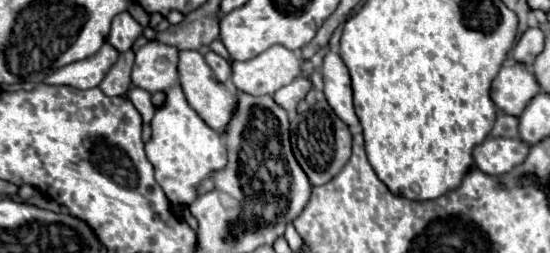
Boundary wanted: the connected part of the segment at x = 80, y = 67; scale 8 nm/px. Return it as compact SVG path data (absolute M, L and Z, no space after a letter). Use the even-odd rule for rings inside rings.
M104 43L96 55L56 69L44 79L44 83L70 85L76 89L92 89L100 85L100 81L104 79L104 75L108 73L108 69L114 65L116 59L118 59L118 51L110 43Z

